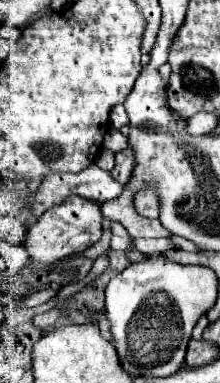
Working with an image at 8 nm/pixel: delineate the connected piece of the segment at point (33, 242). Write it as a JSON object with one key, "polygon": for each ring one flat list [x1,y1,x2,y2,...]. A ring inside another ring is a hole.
{"polygon":[[68,195,62,203,50,207,30,229,26,235,26,249,30,253,30,269,38,271,44,269,46,265,80,253,84,249,88,249,90,245,94,245,100,235,102,235,102,211,100,211,100,203,94,199,84,199,80,195]]}

